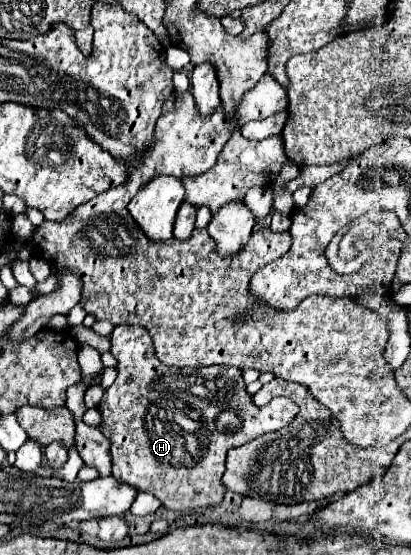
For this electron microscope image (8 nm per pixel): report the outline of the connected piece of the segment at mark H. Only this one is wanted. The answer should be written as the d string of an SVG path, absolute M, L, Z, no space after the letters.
M116 325L112 335L112 353L114 357L118 359L118 377L114 381L114 385L110 389L106 389L98 409L102 413L102 433L110 439L110 455L112 455L112 475L118 479L118 481L124 481L132 487L136 487L138 491L148 491L152 493L156 499L162 501L162 505L166 509L172 509L172 511L186 511L186 509L198 509L198 507L210 507L210 505L216 505L222 501L224 493L226 493L226 487L222 485L222 475L226 471L224 463L226 463L226 451L236 447L236 445L244 445L248 443L250 439L256 439L258 435L264 435L264 433L270 433L270 431L278 431L282 427L286 427L288 423L294 421L296 413L298 413L298 405L290 399L290 397L274 397L272 405L266 405L266 407L256 407L252 397L248 395L246 391L246 383L242 381L242 373L236 369L236 367L230 367L230 365L210 365L210 367L168 367L164 365L162 361L158 361L156 357L156 351L154 351L154 343L152 343L152 337L150 333L144 329L144 327L138 327L138 325Z

